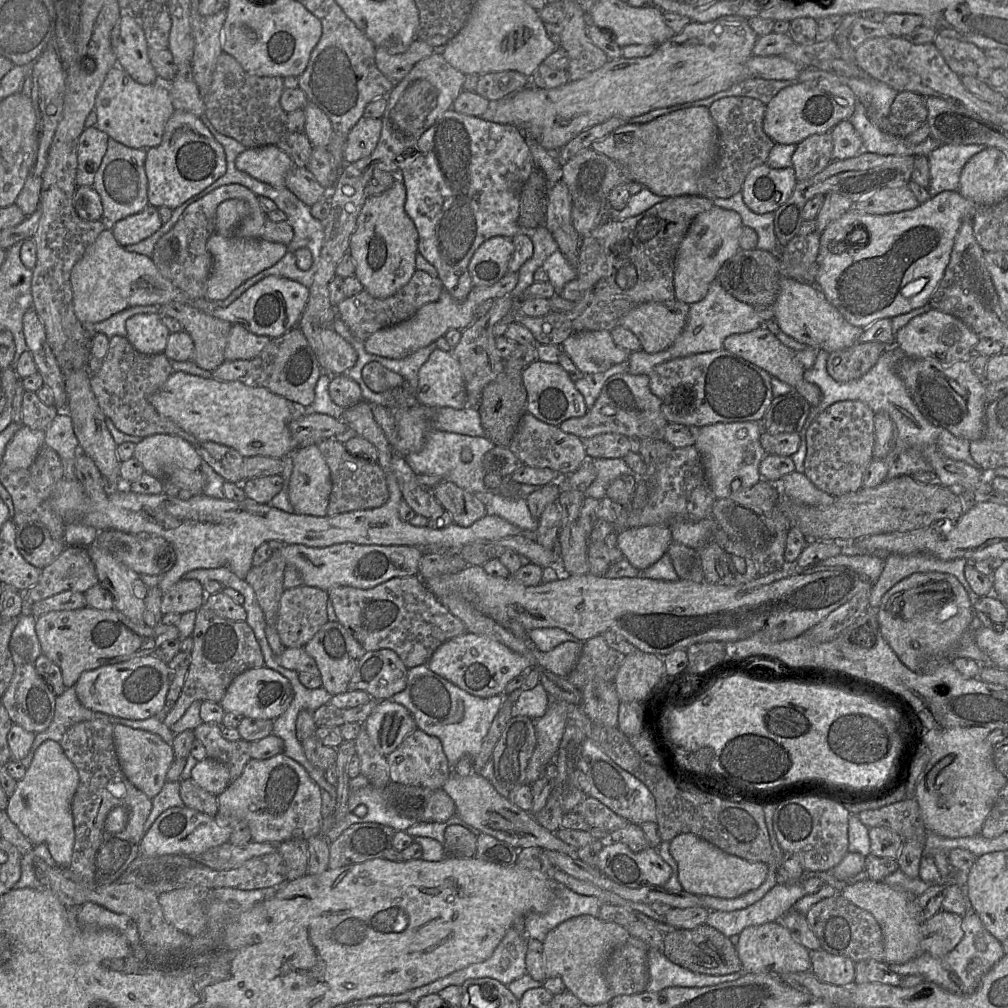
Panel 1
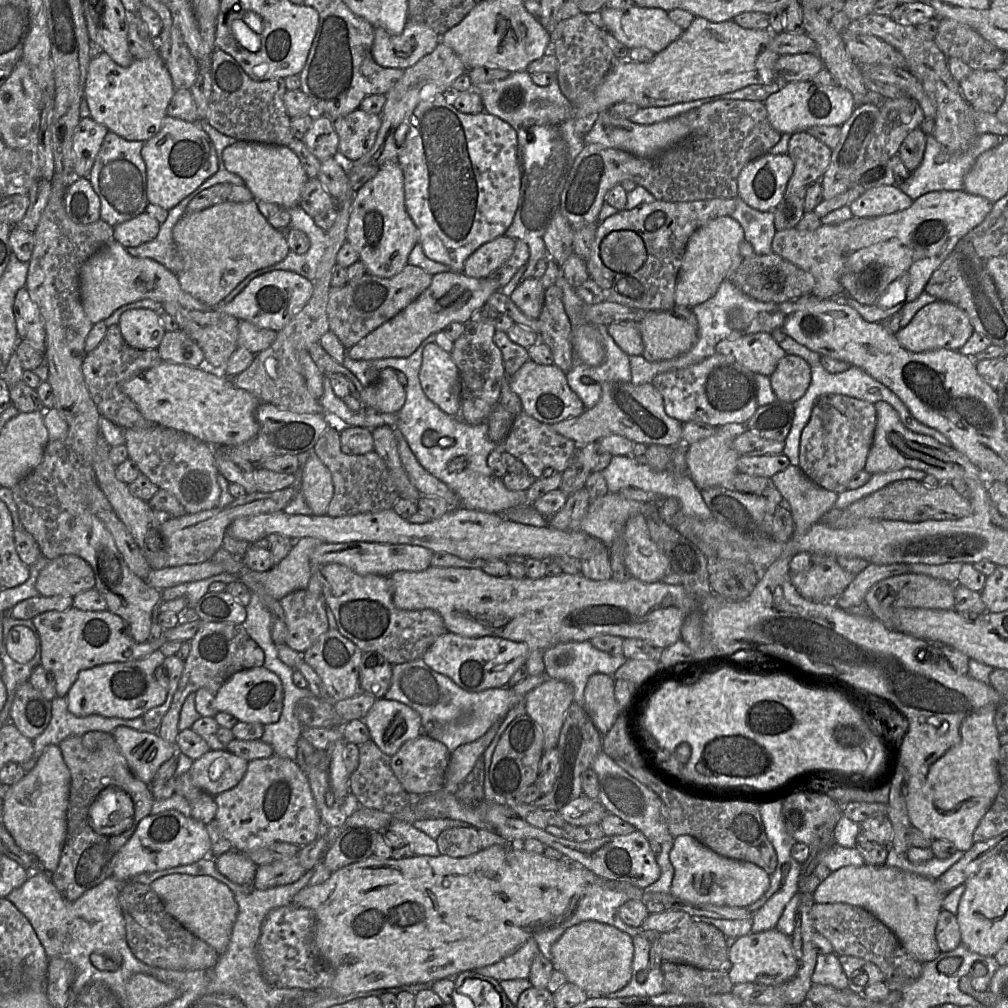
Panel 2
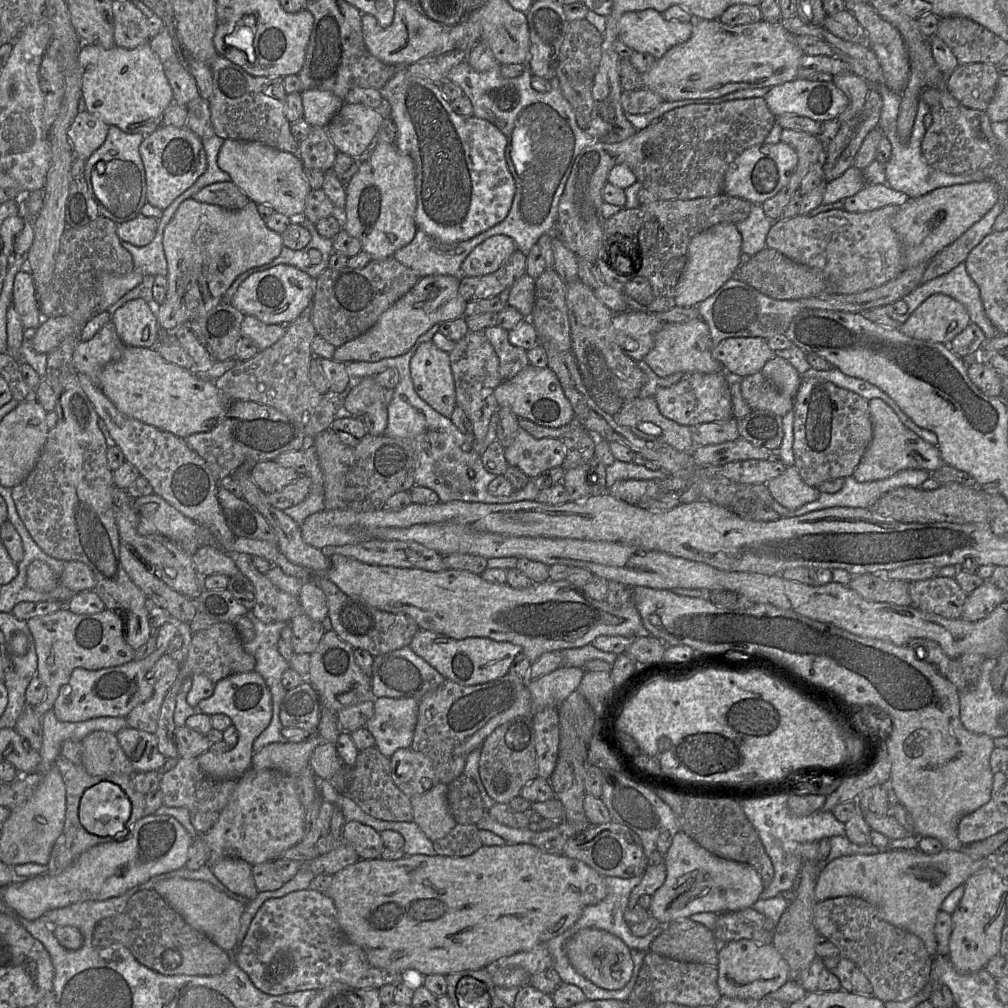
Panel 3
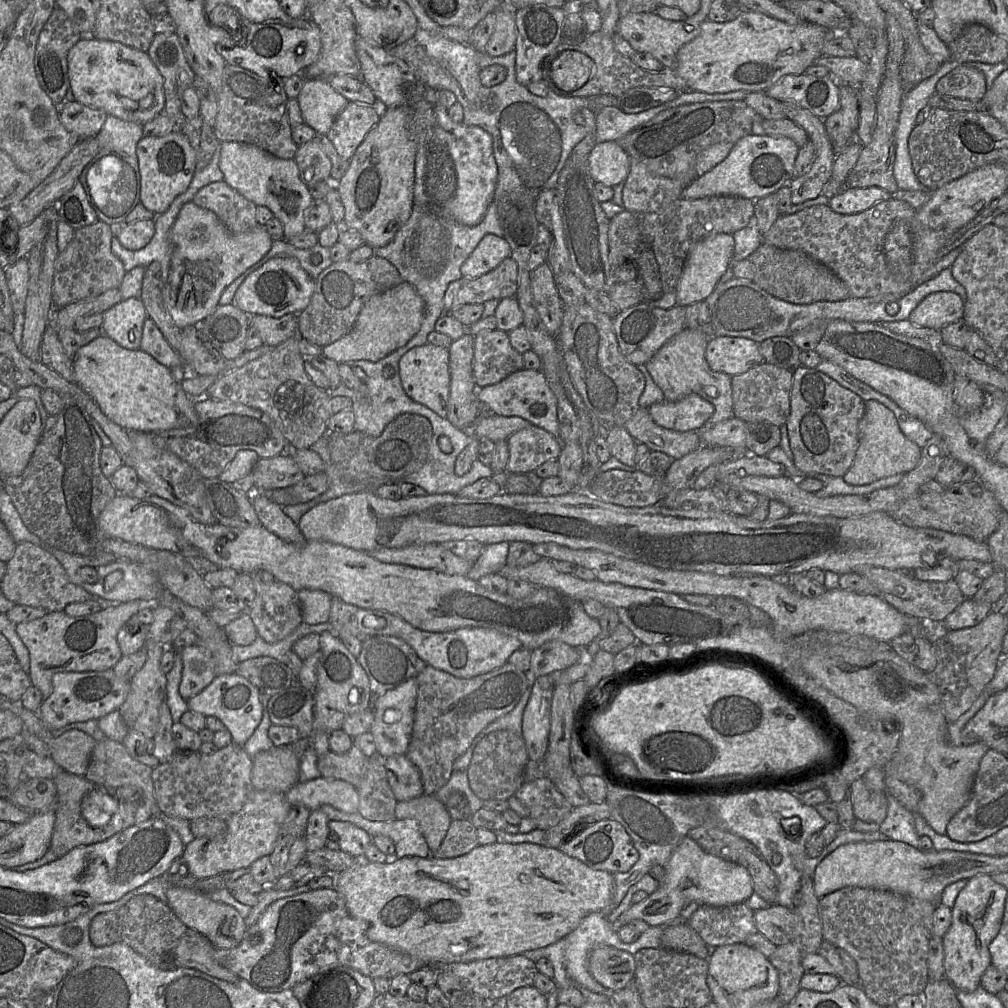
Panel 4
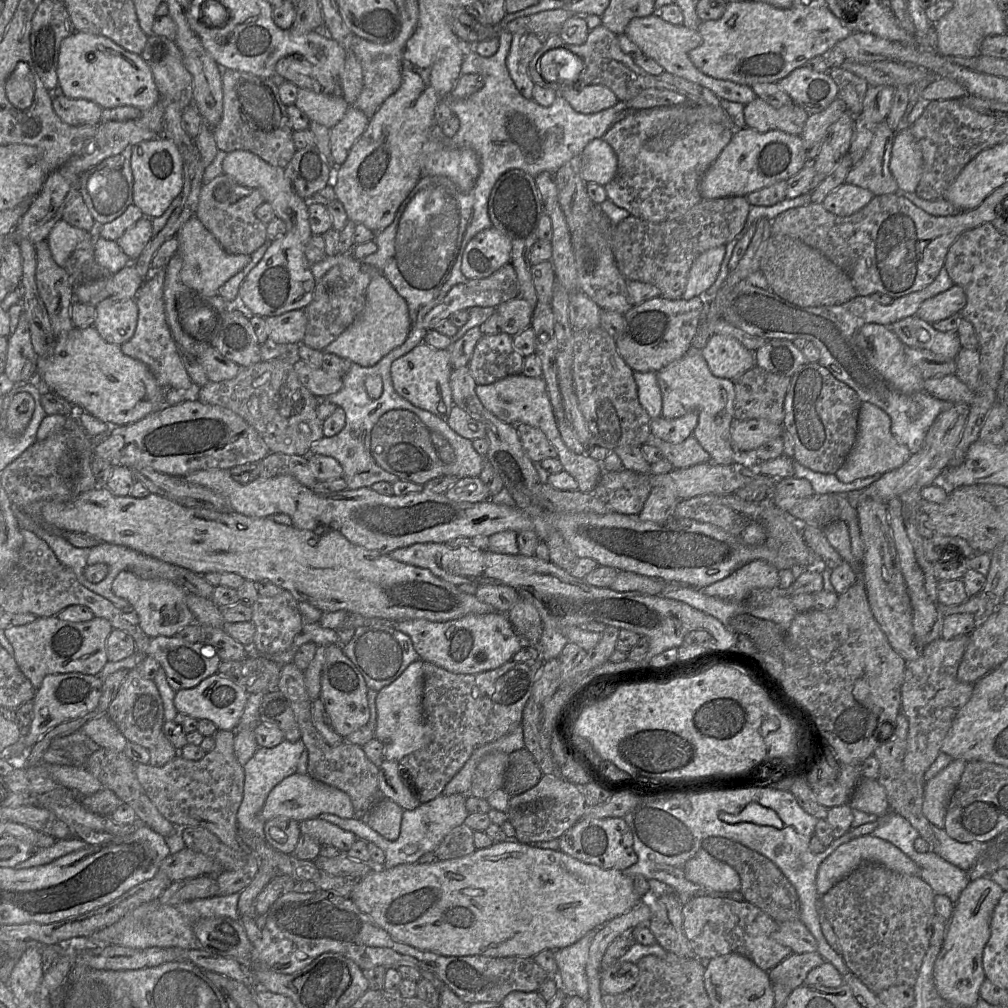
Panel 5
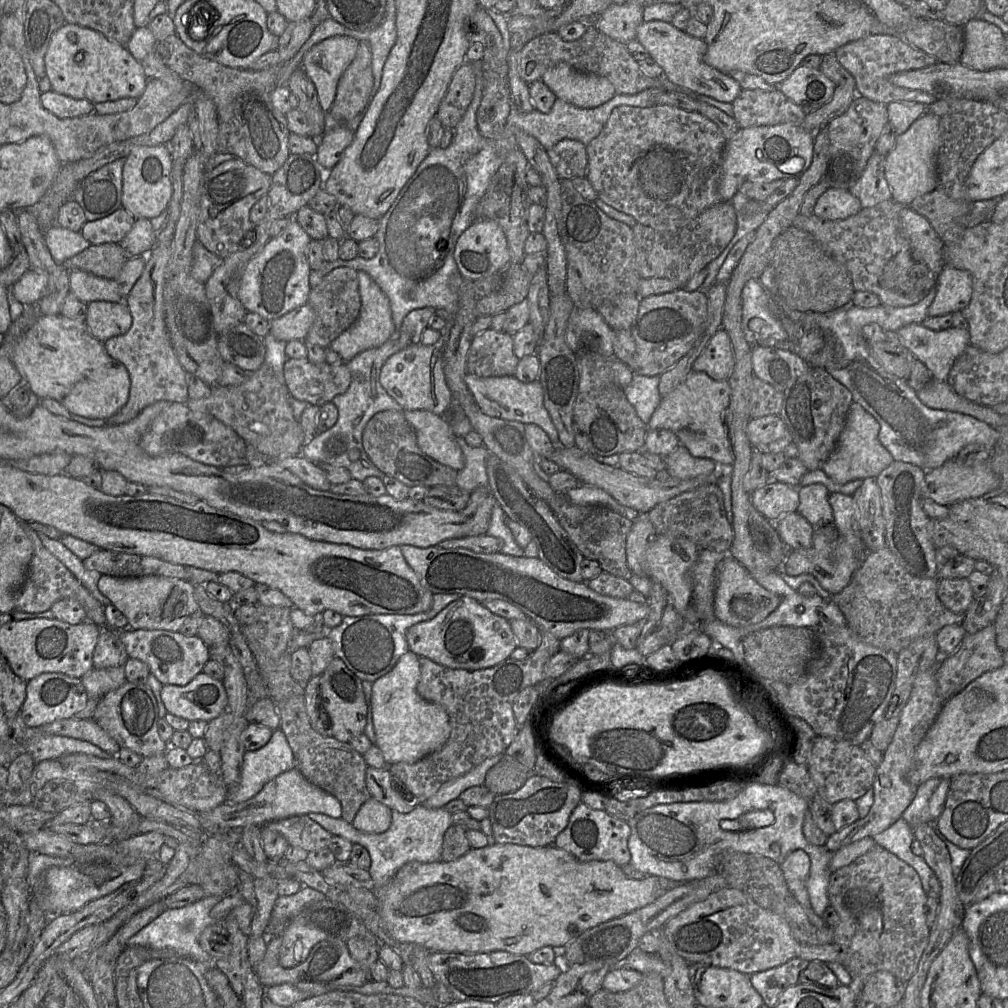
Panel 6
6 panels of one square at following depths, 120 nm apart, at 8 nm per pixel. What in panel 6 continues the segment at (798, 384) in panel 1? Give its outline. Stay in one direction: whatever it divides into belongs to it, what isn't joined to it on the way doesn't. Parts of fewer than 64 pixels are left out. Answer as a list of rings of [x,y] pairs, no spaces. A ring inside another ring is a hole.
[[[719,329],[693,363],[692,371],[704,372],[718,381],[727,380],[734,369],[734,354],[727,332]]]

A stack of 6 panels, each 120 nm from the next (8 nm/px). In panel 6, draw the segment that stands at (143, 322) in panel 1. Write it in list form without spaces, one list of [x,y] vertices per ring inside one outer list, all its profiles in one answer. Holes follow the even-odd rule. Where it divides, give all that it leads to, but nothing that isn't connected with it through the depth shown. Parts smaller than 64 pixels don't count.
[[[93,301],[87,304],[86,325],[100,342],[123,335],[132,325],[132,315],[124,301]]]

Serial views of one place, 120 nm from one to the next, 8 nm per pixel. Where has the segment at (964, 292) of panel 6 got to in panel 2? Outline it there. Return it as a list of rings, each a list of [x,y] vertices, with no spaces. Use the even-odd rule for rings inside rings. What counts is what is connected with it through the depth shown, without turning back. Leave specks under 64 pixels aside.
[[[937,300],[922,307],[909,324],[897,332],[896,338],[902,347],[912,352],[941,348],[959,351],[973,332],[973,325],[964,310],[950,302]]]

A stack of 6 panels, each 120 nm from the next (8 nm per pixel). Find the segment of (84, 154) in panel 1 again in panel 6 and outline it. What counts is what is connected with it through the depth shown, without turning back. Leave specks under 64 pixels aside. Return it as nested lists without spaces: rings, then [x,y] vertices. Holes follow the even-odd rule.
[[[53,90],[42,93],[41,99],[44,108],[58,118],[78,118],[95,113],[95,104],[91,101],[74,99]]]

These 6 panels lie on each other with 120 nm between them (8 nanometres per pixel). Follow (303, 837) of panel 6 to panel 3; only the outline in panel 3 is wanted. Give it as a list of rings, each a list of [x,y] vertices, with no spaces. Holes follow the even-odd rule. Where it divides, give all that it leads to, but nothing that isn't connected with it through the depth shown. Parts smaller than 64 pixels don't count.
[[[357,821],[345,823],[343,838],[353,845],[360,860],[378,859],[385,848],[379,832]]]

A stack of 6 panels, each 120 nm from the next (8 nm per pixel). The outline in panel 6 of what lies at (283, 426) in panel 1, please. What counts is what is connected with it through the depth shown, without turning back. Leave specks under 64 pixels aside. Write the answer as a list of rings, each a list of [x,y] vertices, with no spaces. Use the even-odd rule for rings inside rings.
[[[62,314],[39,315],[18,339],[12,361],[23,382],[38,398],[55,399],[71,414],[107,420],[128,401],[130,378],[127,368],[109,356],[104,343],[92,336],[86,322]]]

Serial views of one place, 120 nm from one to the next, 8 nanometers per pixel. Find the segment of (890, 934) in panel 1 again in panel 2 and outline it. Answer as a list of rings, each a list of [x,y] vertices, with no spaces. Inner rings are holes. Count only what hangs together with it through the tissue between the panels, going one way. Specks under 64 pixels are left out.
[[[867,864],[859,867],[844,866],[831,872],[813,892],[813,901],[815,903],[842,902],[867,910],[894,933],[901,946],[911,957],[921,963],[934,960],[941,952],[936,941],[935,931],[944,897],[937,888],[936,880],[890,867],[886,864],[882,866]]]

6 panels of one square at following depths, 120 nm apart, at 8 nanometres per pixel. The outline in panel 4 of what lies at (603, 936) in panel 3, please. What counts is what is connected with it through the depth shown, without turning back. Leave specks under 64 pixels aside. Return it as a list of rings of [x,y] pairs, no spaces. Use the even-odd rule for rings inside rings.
[[[601,945],[590,953],[590,974],[609,990],[619,991],[634,983],[635,970],[635,958],[626,951]]]

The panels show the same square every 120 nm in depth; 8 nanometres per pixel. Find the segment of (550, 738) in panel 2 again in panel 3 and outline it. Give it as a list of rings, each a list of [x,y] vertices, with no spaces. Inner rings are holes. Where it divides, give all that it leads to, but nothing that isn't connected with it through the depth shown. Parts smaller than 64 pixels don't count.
[[[560,667],[548,675],[526,683],[532,700],[532,715],[546,707],[558,707],[578,689],[584,668]]]

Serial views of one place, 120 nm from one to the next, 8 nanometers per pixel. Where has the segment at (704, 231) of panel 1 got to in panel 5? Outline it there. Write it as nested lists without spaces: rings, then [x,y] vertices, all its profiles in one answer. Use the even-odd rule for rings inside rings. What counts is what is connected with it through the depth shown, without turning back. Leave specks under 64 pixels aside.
[[[721,245],[702,253],[692,264],[688,275],[688,281],[682,298],[689,300],[697,296],[705,297],[706,291],[715,282],[726,245]]]

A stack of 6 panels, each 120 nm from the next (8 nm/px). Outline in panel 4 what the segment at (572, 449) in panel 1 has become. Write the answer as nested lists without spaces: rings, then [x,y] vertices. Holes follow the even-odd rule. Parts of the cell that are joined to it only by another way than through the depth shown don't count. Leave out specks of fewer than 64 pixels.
[[[530,426],[512,434],[508,439],[508,473],[535,472],[543,463],[557,460],[562,443],[552,434],[537,426]]]

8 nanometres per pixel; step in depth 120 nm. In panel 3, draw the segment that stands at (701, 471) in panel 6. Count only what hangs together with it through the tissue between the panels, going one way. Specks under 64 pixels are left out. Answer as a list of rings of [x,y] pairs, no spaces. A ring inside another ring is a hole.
[[[654,396],[630,400],[613,418],[642,439],[665,443],[681,452],[691,452],[695,447],[691,428],[664,417]]]

